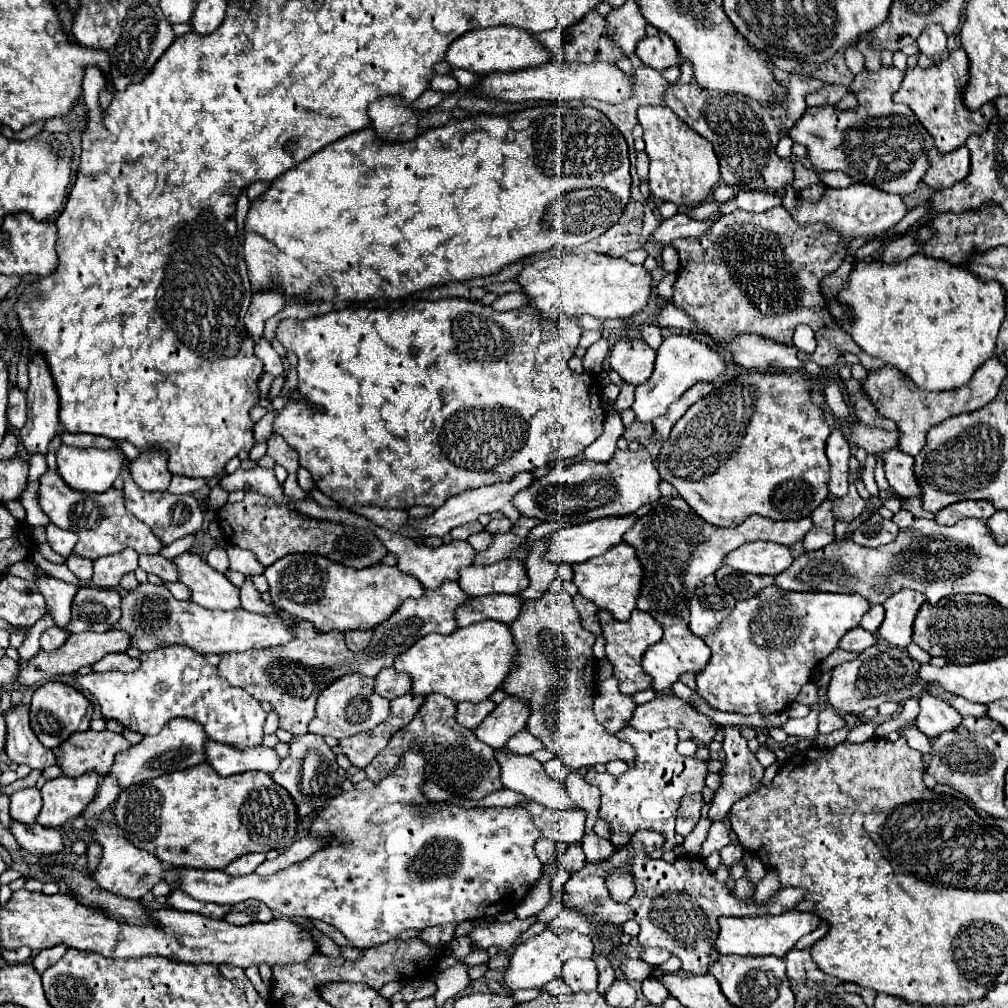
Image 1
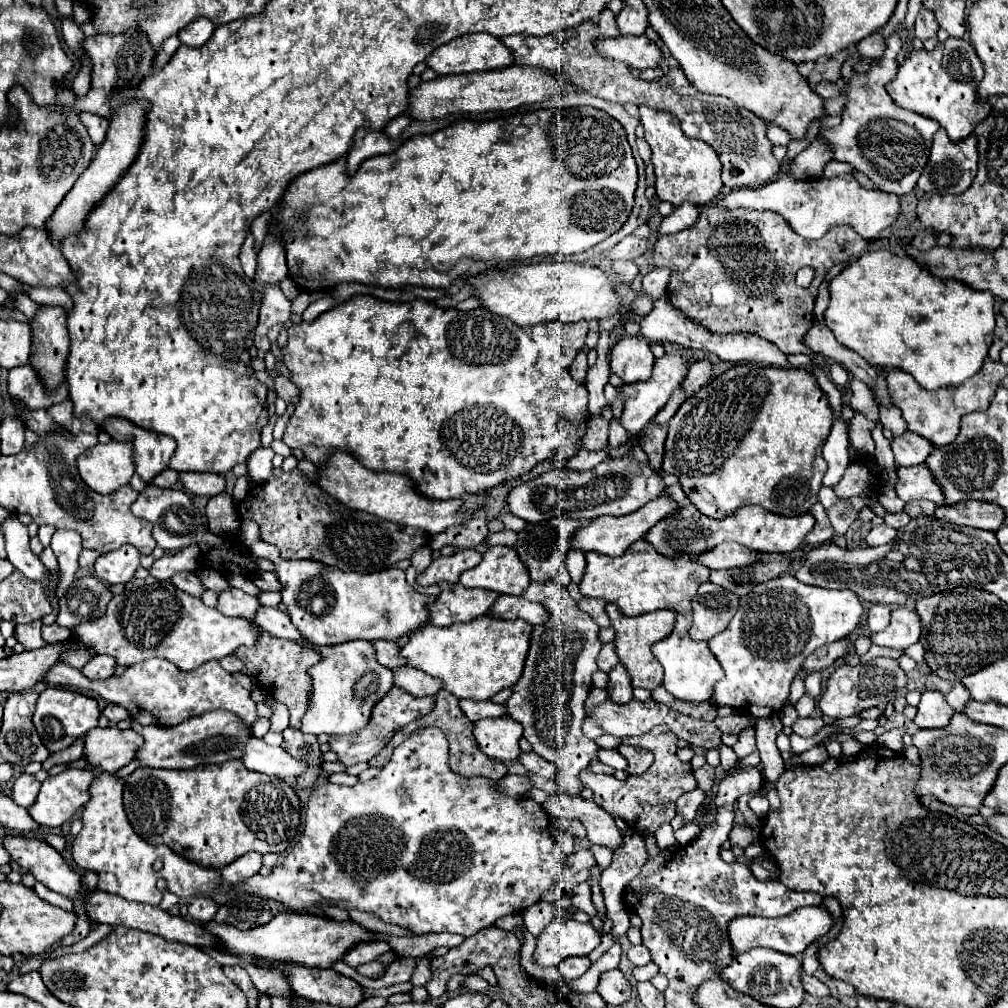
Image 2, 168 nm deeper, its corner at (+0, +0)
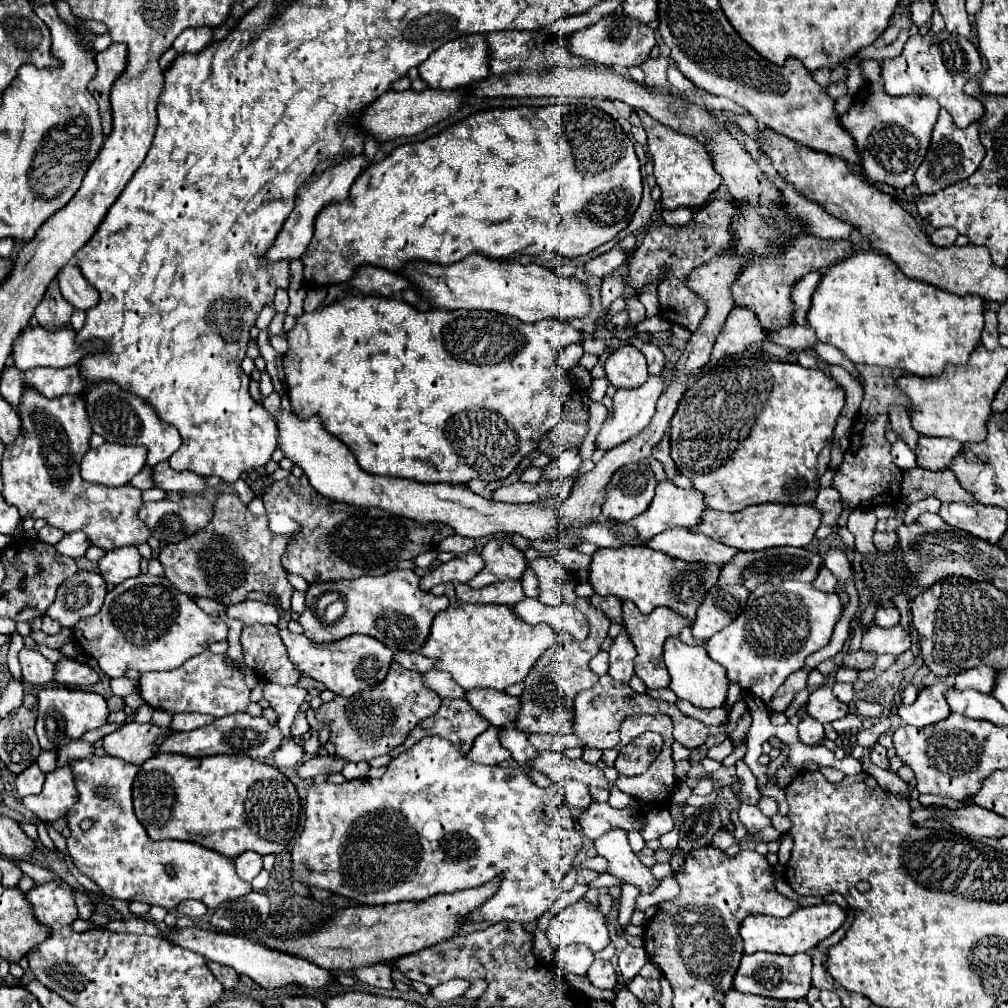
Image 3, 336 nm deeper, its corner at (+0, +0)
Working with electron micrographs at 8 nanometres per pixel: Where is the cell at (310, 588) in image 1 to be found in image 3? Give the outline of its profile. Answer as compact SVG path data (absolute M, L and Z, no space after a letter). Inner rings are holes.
M393 570L383 576L363 576L357 580L335 580L309 586L307 610L299 616L299 622L305 628L305 636L313 642L333 642L351 634L365 634L377 638L395 652L419 652L429 636L435 614L447 606L447 596L435 596L419 588L415 570ZM325 592L337 592L345 602L345 614L333 624L327 624L325 618L317 614L317 600Z

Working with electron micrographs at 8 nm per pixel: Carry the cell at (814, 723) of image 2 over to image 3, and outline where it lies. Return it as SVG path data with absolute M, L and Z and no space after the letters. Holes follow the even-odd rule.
M805 716L801 722L799 722L799 738L803 744L819 744L823 740L823 724L815 722L815 718L811 716Z

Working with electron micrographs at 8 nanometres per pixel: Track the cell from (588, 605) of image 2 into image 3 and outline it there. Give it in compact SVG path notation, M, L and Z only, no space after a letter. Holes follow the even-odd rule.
M593 594L591 598L591 604L595 608L601 608L609 620L613 622L621 622L623 618L623 610L621 610L621 600L615 598L615 596L599 596L599 594Z

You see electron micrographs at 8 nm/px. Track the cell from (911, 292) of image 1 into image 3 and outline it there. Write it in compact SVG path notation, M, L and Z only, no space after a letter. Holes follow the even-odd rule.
M861 252L861 254L851 254L849 258L833 264L831 268L827 268L813 292L811 298L811 308L807 312L807 324L815 330L815 336L819 342L827 342L837 346L853 364L871 364L871 366L885 366L885 368L901 368L907 370L909 374L915 376L937 376L943 372L945 364L967 364L969 354L975 350L975 346L979 344L981 338L981 330L983 330L983 300L977 296L957 296L957 294L949 294L933 284L927 282L919 282L919 280L911 280L907 278L901 270L897 270L897 266L891 262L891 258L887 258L885 254L877 254L877 252Z

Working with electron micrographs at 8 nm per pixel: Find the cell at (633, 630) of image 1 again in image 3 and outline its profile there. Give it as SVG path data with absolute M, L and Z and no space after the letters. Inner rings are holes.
M625 600L623 602L623 624L625 624L627 632L631 634L635 648L637 648L635 674L647 684L647 688L667 688L671 678L669 678L669 672L663 662L663 644L669 636L679 636L685 626L691 626L691 620L679 616L677 612L673 612L665 606L657 606L649 616L645 616L639 612L639 608L631 600Z

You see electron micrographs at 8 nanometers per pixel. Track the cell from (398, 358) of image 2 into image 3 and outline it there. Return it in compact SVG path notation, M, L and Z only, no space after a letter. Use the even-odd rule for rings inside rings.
M359 293L350 294L343 300L337 300L329 306L323 306L311 314L303 314L297 318L295 326L289 330L289 350L283 354L283 372L293 410L301 418L305 418L307 414L319 414L323 418L323 426L327 426L331 434L335 434L347 448L351 448L353 456L365 472L377 476L409 478L417 482L445 482L461 486L473 478L479 478L483 482L507 478L515 470L519 460L535 450L535 442L561 420L563 398L567 398L571 386L567 382L559 382L559 378L563 378L563 372L557 366L557 354L565 346L575 344L579 340L579 330L575 330L567 322L553 318L525 324L513 316L485 310L443 312L433 308L427 312L419 312L403 300Z

